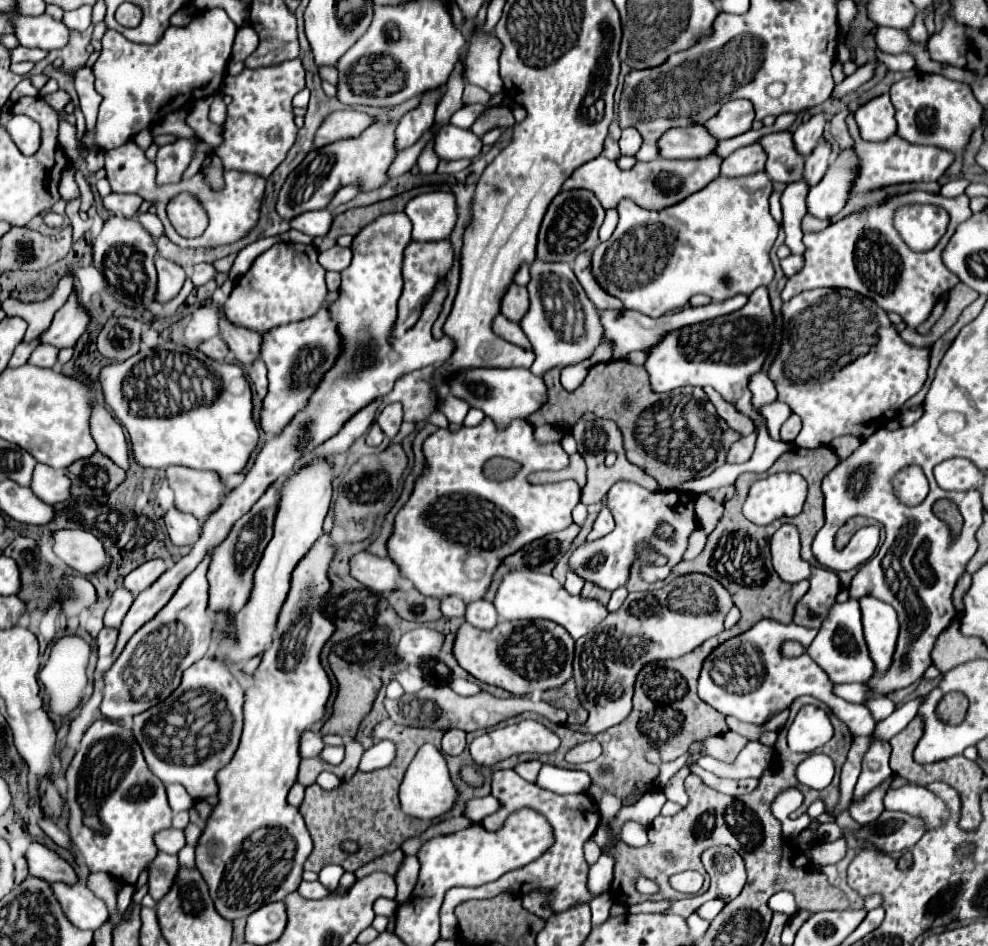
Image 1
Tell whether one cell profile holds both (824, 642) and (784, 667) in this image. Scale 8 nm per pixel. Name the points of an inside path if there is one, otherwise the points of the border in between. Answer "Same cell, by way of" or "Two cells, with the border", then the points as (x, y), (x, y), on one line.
Two cells, with the border (781, 647), (781, 654), (786, 658), (797, 658), (807, 653), (821, 668)

